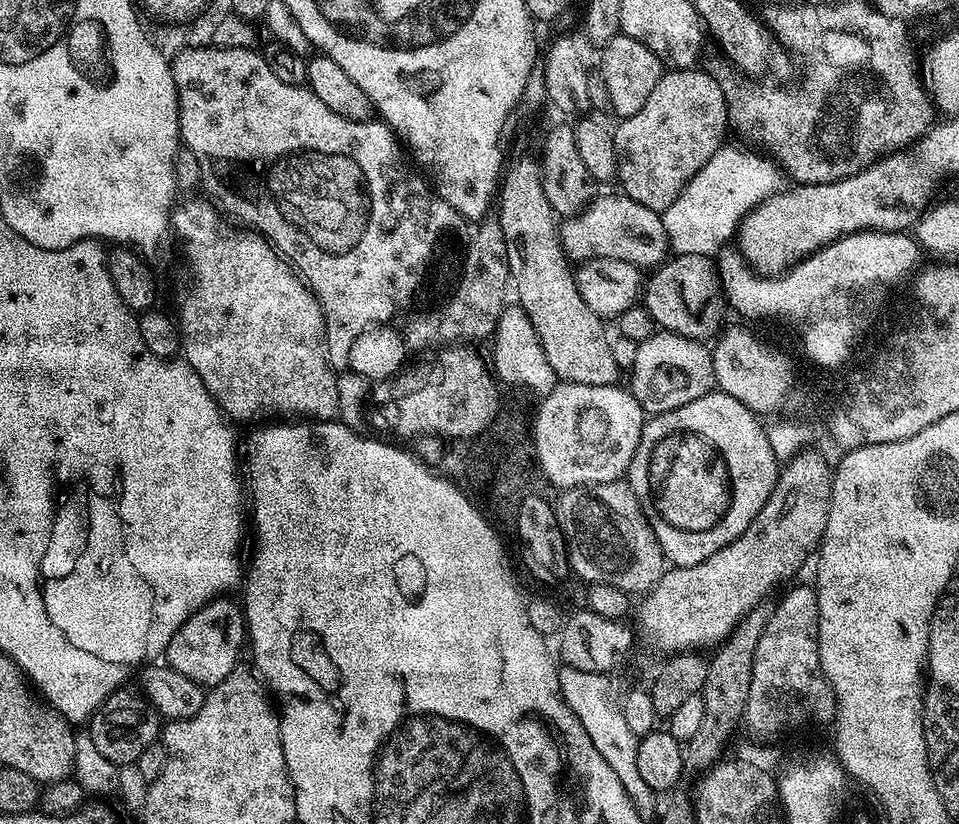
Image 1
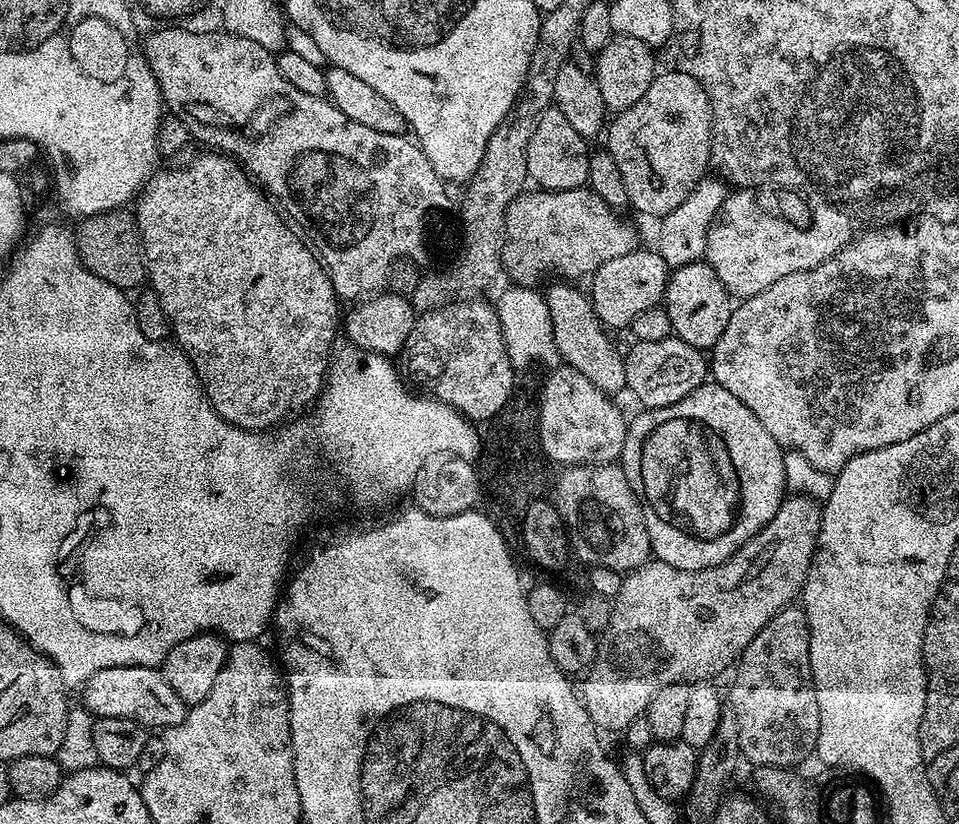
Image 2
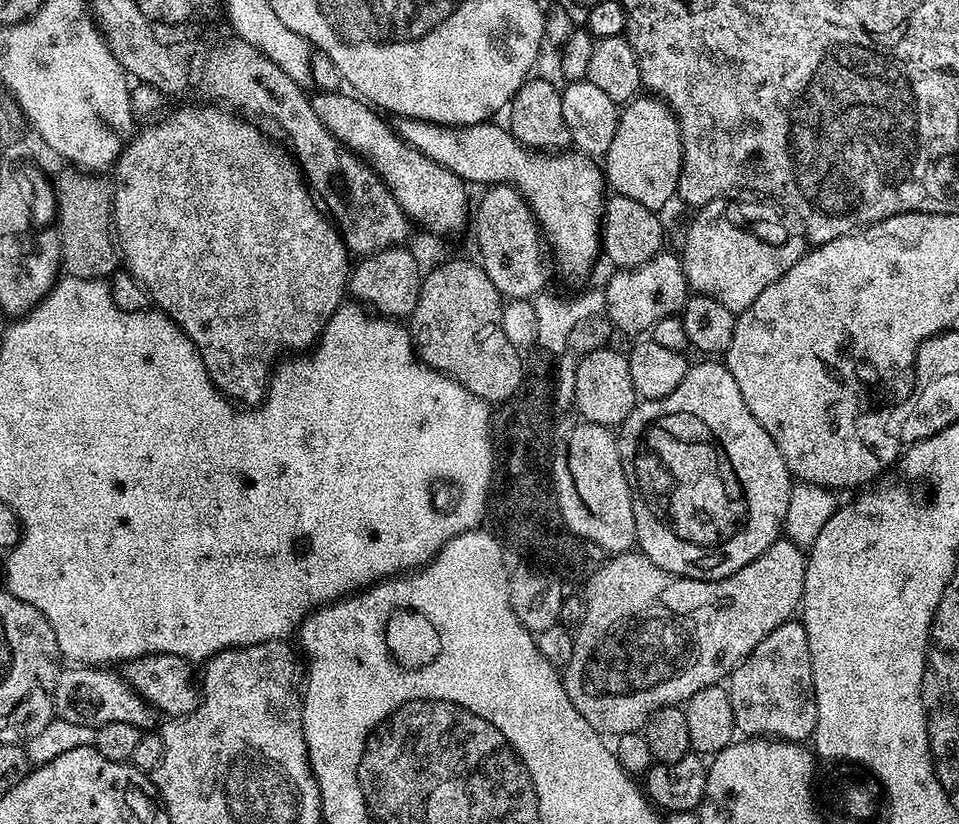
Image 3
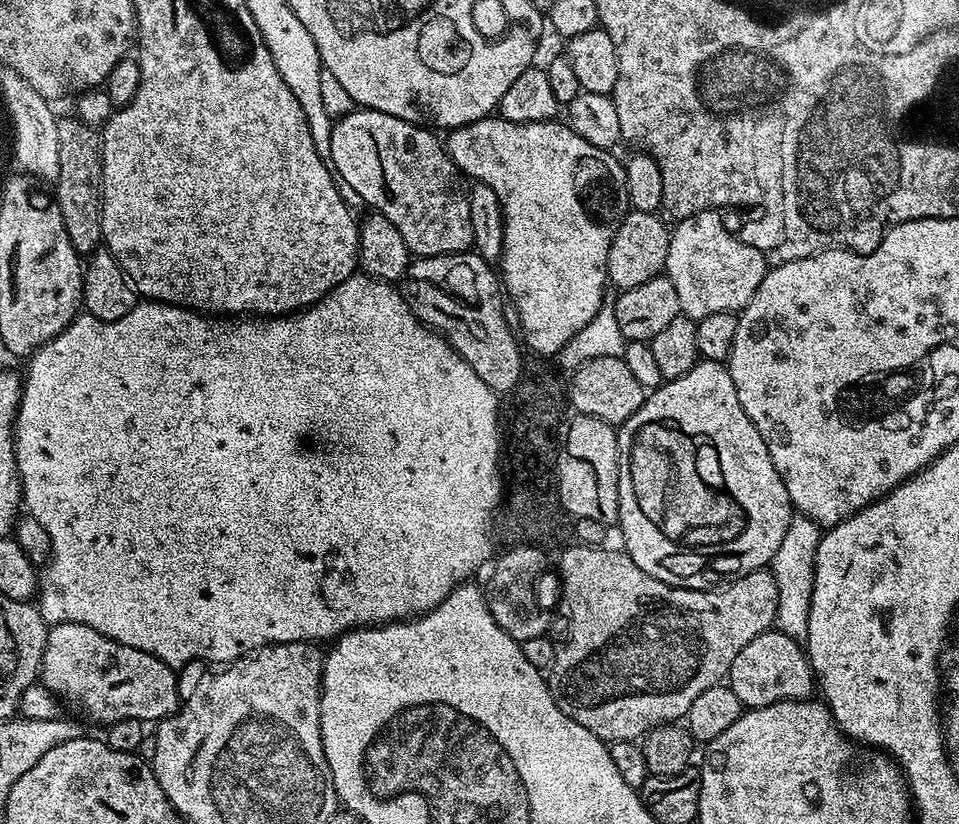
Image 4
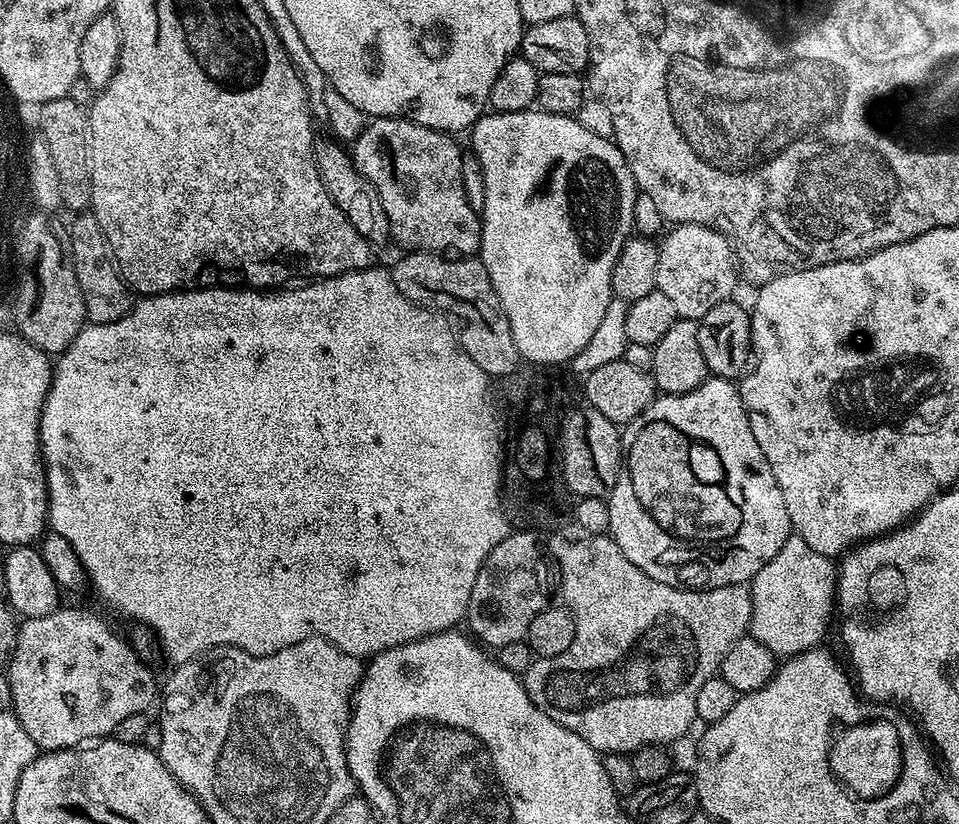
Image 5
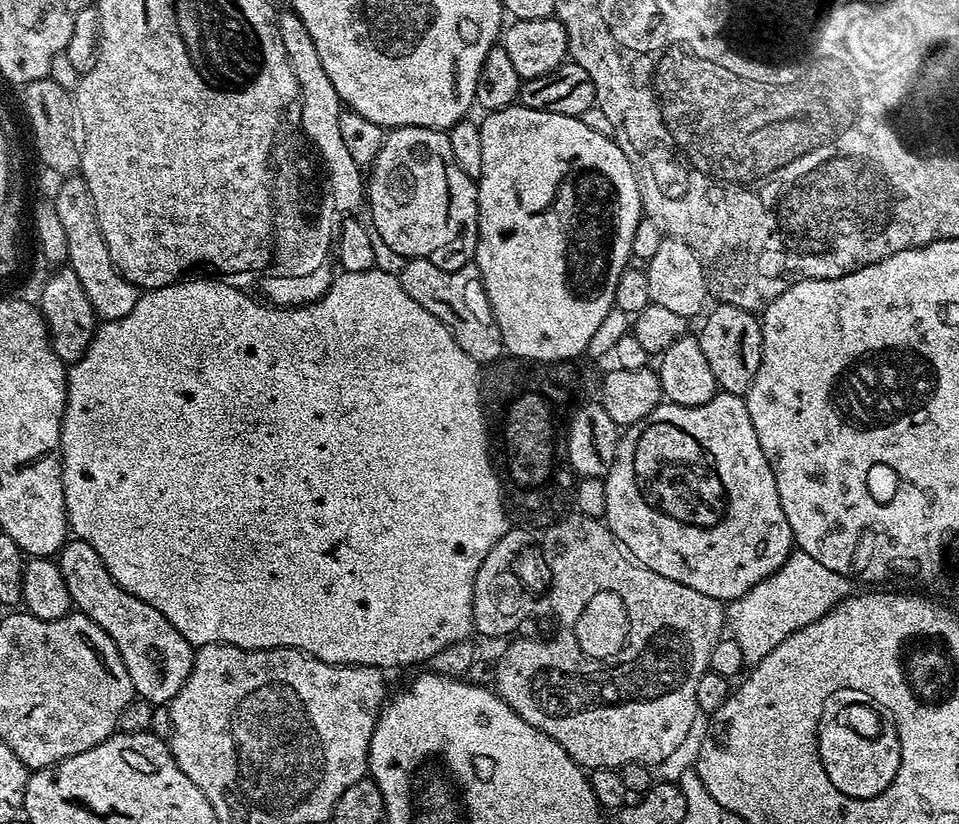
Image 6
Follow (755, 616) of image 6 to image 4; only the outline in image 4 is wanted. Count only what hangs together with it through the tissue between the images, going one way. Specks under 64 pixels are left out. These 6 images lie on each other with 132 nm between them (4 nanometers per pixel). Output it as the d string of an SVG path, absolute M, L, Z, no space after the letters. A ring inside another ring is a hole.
M796 514L787 527L786 535L778 546L778 551L772 559L770 571L779 587L779 604L776 611L775 627L777 631L795 640L805 641L809 630L810 598L814 582L814 562L817 556L817 546L822 535L819 525L813 520Z

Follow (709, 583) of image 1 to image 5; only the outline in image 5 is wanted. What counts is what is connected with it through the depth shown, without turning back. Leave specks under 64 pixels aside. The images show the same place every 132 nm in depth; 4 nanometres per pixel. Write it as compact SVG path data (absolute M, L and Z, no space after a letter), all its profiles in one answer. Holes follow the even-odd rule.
M605 534L600 540L588 540L588 544L560 544L560 540L556 540L556 556L560 556L560 565L564 567L564 584L568 584L570 607L576 608L578 634L576 641L564 654L560 654L558 657L533 659L529 668L523 672L522 676L526 681L524 689L530 702L534 702L534 706L538 706L538 710L542 710L542 714L546 714L546 718L554 718L554 722L558 722L558 726L566 726L566 730L578 734L578 738L585 740L589 746L601 754L609 752L631 754L637 752L642 746L671 745L671 740L686 735L688 727L697 723L694 698L698 698L698 690L701 688L702 682L706 682L711 676L719 673L722 658L726 658L726 650L730 650L730 646L734 646L734 642L741 640L749 631L752 610L749 589L743 584L731 584L721 588L689 590L675 588L666 582L658 582L654 578L650 578L650 574L638 570L638 566L634 566L634 562L630 562L630 558L626 558L626 554L622 554L622 550L608 534Z

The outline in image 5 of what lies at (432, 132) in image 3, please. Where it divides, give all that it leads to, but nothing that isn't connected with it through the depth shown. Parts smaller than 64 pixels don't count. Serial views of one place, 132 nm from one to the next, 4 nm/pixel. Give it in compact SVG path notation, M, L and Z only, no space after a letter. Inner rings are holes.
M539 110L527 112L489 111L472 125L470 135L472 135L471 155L478 158L478 162L482 166L482 178L486 182L486 202L480 216L478 259L484 264L486 274L496 291L498 302L510 322L510 334L514 336L514 346L529 365L567 365L594 336L595 330L602 323L602 318L614 304L612 295L614 262L618 262L618 254L633 231L632 215L634 214L634 202L638 195L638 189L628 169L626 158L611 139L599 137L597 134L591 133L590 130L586 130L585 126L579 124L575 115L559 116Z

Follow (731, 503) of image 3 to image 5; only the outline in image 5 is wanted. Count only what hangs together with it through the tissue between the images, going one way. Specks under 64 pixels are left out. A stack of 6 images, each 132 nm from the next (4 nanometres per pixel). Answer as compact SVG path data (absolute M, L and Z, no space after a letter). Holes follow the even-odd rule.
M712 376L704 380L702 386L690 390L686 394L657 395L652 405L641 416L632 420L631 427L640 429L637 430L632 445L629 448L627 445L616 485L612 487L612 493L606 497L610 506L608 532L612 541L622 550L622 554L626 554L626 558L630 558L630 562L634 562L634 566L638 566L638 570L650 574L650 578L654 578L658 582L666 582L675 588L703 590L721 588L731 584L747 585L751 582L762 570L762 566L778 554L788 536L793 535L793 531L790 514L786 514L786 498L782 498L782 490L778 490L774 470L770 470L770 462L766 462L766 454L762 454L762 446L758 446L758 441L754 439L754 430L750 430L750 422L740 397L739 387L731 379Z

